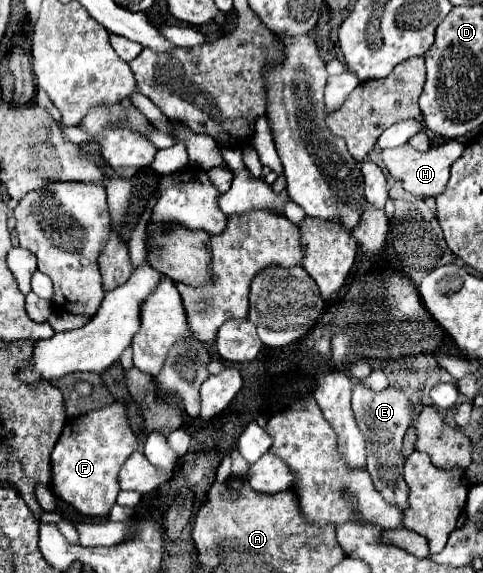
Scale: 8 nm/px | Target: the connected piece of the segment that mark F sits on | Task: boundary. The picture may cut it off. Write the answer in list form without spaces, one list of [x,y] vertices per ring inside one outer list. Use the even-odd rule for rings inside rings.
[[[119,402],[79,418],[69,418],[51,454],[51,488],[57,498],[81,514],[93,518],[107,516],[119,494],[119,470],[137,448],[139,444],[129,426],[125,406]]]

